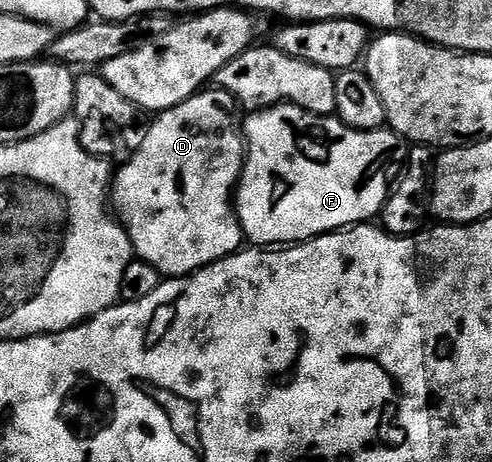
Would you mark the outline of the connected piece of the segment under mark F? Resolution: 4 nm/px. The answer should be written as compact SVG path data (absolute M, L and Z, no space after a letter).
M286 104L256 110L246 117L241 122L245 139L243 175L233 201L243 237L252 247L286 248L320 238L322 234L370 223L382 215L387 197L407 161L408 147L394 130L354 130L338 117L310 114L308 110Z

